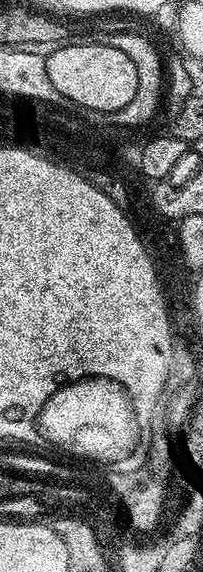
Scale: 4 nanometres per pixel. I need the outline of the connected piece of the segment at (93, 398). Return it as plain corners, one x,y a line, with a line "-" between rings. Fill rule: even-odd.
95,380
85,384
73,384
73,388
63,390
51,404
42,408
37,417
39,434
54,447
62,443
73,451
80,451
96,458
105,454
126,454
133,446
133,434
140,433
140,422
127,392
107,380

